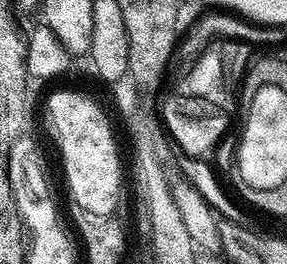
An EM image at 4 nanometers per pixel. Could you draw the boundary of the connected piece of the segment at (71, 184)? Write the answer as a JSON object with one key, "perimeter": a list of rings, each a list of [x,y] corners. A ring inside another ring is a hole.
{"perimeter":[[[55,91],[47,99],[47,123],[59,146],[70,202],[86,212],[114,216],[119,207],[119,194],[123,191],[123,167],[119,164],[115,131],[106,113],[79,91]]]}

